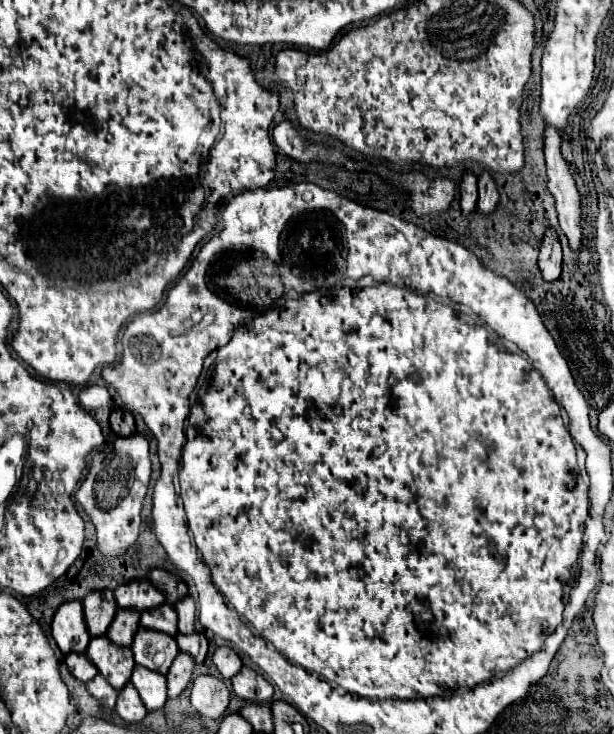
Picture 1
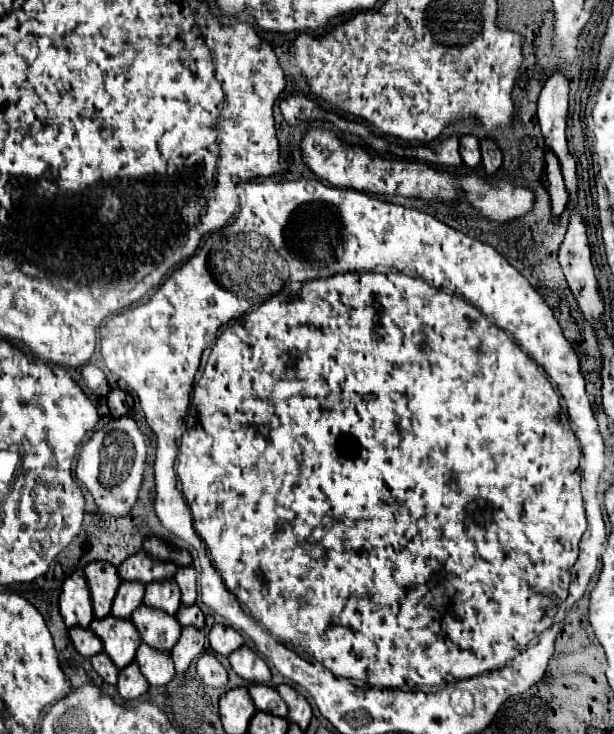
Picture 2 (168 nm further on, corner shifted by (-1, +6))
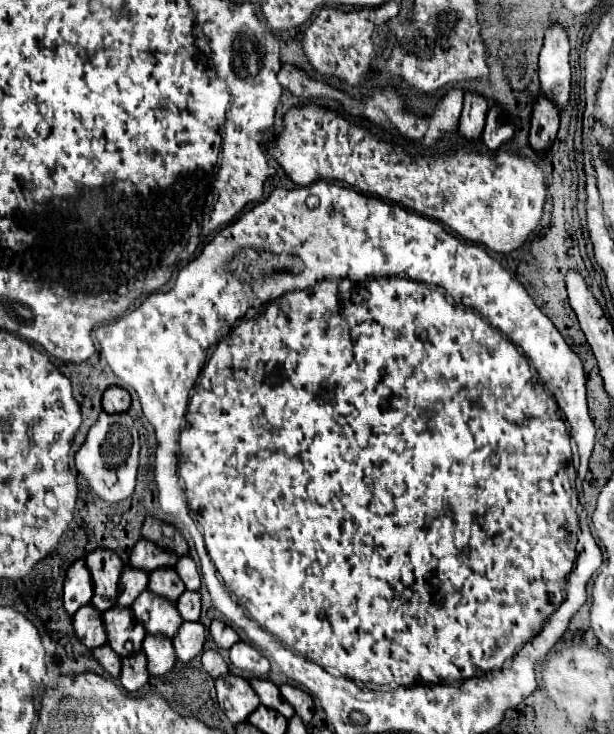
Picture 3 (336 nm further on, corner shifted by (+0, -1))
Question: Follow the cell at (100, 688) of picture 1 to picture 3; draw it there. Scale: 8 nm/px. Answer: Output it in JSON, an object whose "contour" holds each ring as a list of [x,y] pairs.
{"contour":[[[109,645],[93,649],[93,657],[101,663],[101,667],[109,673],[111,679],[117,679],[117,677],[119,677],[119,671],[121,671],[121,657],[117,657],[117,655],[111,651]]]}

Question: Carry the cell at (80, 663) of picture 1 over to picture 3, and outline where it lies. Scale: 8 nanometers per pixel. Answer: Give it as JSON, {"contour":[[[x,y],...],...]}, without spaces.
{"contour":[[[91,605],[81,607],[73,615],[73,627],[75,627],[77,639],[85,647],[89,647],[89,649],[103,647],[107,643],[107,635],[105,635],[105,627],[103,627],[101,613],[97,613],[97,609],[93,609]]]}

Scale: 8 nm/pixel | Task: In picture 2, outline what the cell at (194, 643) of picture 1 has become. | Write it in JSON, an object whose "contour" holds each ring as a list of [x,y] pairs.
{"contour":[[[198,604],[192,606],[180,606],[176,612],[176,618],[182,626],[196,626],[196,628],[204,628],[204,614],[198,608]]]}

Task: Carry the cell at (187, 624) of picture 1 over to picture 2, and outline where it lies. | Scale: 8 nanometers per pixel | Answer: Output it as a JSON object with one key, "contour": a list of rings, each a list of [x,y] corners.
{"contour":[[[180,566],[174,580],[182,590],[182,604],[194,604],[196,602],[196,568]]]}

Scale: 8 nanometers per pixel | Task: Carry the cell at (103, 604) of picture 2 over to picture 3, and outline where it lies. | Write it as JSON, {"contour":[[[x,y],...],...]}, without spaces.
{"contour":[[[97,549],[85,557],[85,563],[95,587],[91,605],[97,611],[105,613],[117,601],[117,587],[119,587],[119,579],[123,571],[123,561],[113,551]]]}

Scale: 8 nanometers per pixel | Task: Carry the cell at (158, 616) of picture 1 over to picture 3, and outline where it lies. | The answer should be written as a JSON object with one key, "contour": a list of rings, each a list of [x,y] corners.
{"contour":[[[157,569],[149,575],[149,585],[147,589],[153,593],[153,595],[159,595],[159,597],[165,597],[169,601],[177,601],[183,591],[185,591],[185,585],[181,583],[179,575],[175,573],[175,569]]]}

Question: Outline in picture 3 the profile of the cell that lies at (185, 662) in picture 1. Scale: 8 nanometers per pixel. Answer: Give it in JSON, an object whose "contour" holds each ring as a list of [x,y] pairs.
{"contour":[[[185,621],[179,633],[173,637],[175,655],[181,663],[189,663],[195,655],[199,655],[203,651],[203,643],[205,643],[205,629],[199,621],[195,623]]]}

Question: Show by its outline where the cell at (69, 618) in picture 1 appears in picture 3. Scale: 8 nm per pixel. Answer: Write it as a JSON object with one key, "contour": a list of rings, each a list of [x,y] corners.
{"contour":[[[79,559],[75,561],[65,577],[65,593],[63,593],[63,607],[69,615],[75,615],[81,607],[89,605],[93,597],[93,583],[85,563]]]}

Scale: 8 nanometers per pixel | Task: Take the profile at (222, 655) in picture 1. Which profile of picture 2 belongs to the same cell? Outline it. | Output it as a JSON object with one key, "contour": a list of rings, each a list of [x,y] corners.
{"contour":[[[214,624],[208,640],[210,640],[212,650],[222,656],[230,656],[236,648],[240,648],[244,644],[242,636],[238,632],[234,632],[234,628],[224,626],[224,624]]]}

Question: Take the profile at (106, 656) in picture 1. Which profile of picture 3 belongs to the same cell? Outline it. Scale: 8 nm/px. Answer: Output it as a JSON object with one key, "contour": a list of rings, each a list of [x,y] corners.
{"contour":[[[113,607],[103,613],[103,623],[107,631],[107,643],[119,657],[129,657],[141,651],[145,629],[141,623],[137,623],[131,609]]]}

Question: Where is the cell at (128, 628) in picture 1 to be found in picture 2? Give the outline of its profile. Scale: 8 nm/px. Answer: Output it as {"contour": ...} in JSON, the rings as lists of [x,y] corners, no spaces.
{"contour":[[[136,580],[122,582],[116,592],[111,614],[117,618],[130,618],[134,608],[138,608],[138,604],[142,604],[142,596],[144,596],[142,584],[138,584]]]}

